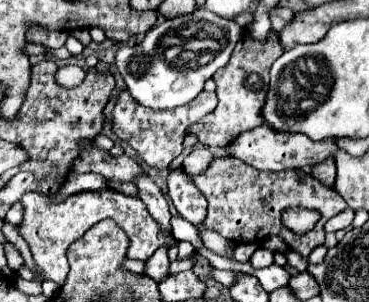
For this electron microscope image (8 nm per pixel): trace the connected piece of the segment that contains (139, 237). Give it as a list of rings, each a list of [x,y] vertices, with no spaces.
[[[97,190],[97,192],[77,192],[67,196],[65,200],[53,202],[51,194],[45,192],[25,192],[23,198],[23,222],[21,222],[21,236],[27,240],[35,266],[37,270],[35,280],[43,282],[43,280],[51,280],[55,284],[63,284],[67,278],[67,248],[71,242],[75,242],[77,238],[81,238],[95,222],[103,220],[103,218],[113,218],[117,222],[119,228],[123,228],[131,240],[131,246],[127,250],[127,258],[131,260],[149,260],[149,256],[159,248],[159,244],[167,244],[171,246],[175,240],[173,236],[163,236],[163,232],[159,232],[159,226],[155,224],[155,220],[151,220],[151,214],[147,212],[145,204],[135,198],[135,196],[127,196],[121,194],[117,190]]]

